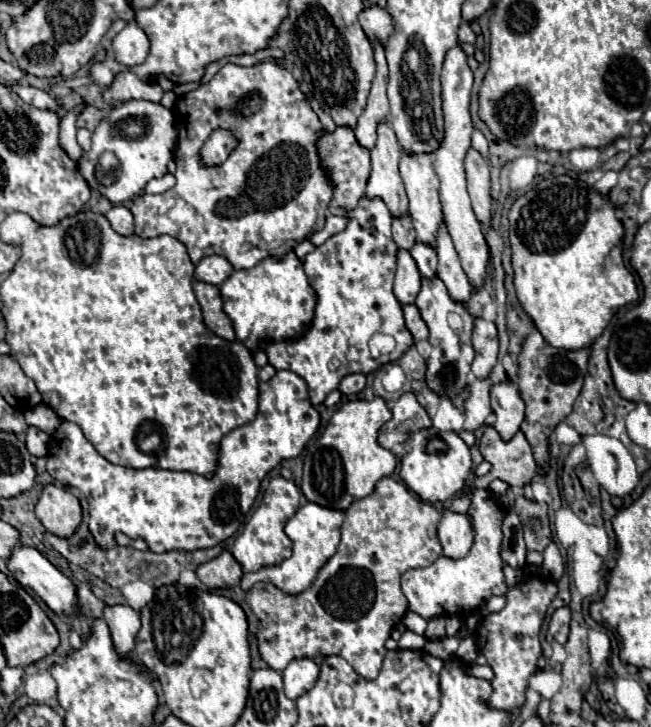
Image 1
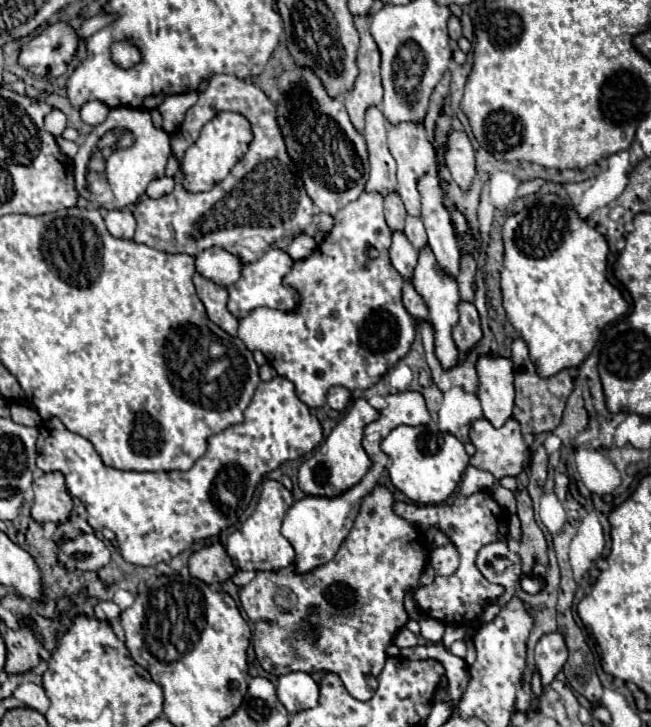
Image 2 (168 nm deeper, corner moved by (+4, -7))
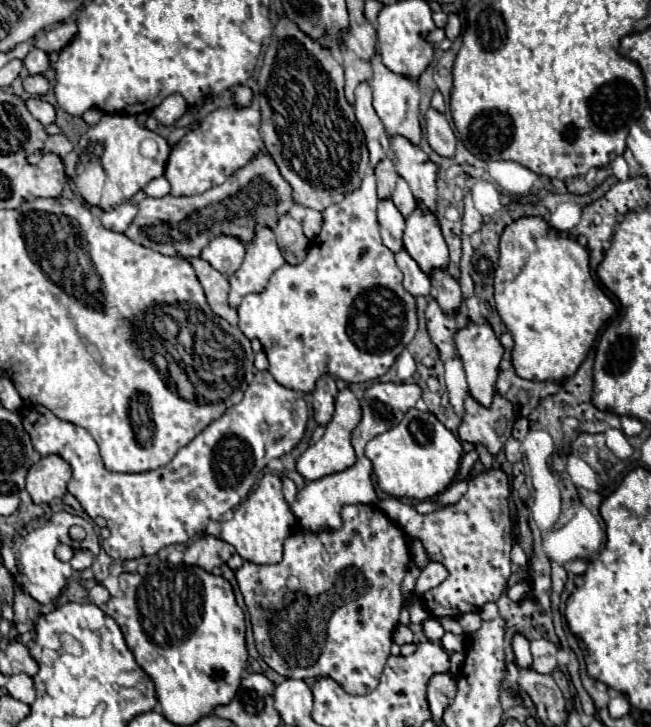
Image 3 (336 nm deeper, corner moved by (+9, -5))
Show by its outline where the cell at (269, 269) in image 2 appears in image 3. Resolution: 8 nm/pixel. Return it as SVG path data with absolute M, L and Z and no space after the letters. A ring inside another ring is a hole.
M256 225L254 239L246 247L244 263L230 277L230 307L238 307L248 293L260 293L266 289L270 275L286 261L276 245L274 233L268 227Z

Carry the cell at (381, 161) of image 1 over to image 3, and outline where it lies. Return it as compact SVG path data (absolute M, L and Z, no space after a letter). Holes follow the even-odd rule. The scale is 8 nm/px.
M360 83L356 87L354 109L356 109L356 119L364 129L368 149L370 149L370 165L374 167L380 159L388 157L390 147L388 147L386 129L384 129L380 117L376 115L374 107L372 107L372 89L368 83Z

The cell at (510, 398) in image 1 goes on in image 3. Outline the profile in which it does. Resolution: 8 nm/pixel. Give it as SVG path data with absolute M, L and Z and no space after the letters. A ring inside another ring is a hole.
M470 321L464 329L460 329L460 333L456 333L456 349L458 349L458 355L464 363L464 371L466 371L466 379L468 379L468 387L470 387L472 397L480 405L488 407L492 403L492 395L496 391L498 365L500 365L500 359L502 359L502 353L504 353L504 349L502 349L498 337L494 335L490 323Z

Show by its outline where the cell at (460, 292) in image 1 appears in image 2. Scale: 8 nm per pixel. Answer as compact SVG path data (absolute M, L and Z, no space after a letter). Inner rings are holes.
M427 173L419 181L419 191L421 191L421 205L423 205L421 215L423 215L423 225L429 237L429 247L437 263L441 265L441 269L449 277L457 279L461 253L459 253L459 245L455 239L451 215L443 205L443 193L439 187L437 173Z

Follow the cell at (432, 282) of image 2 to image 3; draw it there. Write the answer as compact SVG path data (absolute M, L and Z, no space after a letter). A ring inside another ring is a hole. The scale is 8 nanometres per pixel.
M416 205L416 209L406 217L404 249L414 257L424 273L430 273L434 267L448 267L448 247L438 219L432 211L422 209L420 205Z

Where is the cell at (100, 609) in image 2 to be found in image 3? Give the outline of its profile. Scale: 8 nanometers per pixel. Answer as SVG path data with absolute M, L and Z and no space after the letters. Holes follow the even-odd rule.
M96 583L96 585L88 591L88 601L94 603L94 605L98 605L98 607L102 607L108 599L110 599L110 593L108 593L108 589L106 589L104 585L100 585L100 583Z

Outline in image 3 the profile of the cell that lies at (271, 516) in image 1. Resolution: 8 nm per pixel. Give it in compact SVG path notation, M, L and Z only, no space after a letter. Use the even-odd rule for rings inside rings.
M266 473L256 489L248 495L244 503L240 503L230 517L222 521L220 537L230 543L244 561L266 565L266 563L280 563L282 561L282 543L290 535L294 525L294 515L290 505L282 495L282 481L274 473Z

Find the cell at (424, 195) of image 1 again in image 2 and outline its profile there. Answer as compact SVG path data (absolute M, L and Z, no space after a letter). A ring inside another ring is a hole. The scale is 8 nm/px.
M415 123L389 125L387 137L389 137L389 151L397 163L397 181L399 181L397 193L401 195L407 213L421 217L421 193L417 191L417 179L421 179L421 175L427 175L435 167L433 145L425 137L423 125L415 125Z

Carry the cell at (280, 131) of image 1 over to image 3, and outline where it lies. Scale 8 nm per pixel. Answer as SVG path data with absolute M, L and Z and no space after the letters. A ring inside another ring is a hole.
M260 153L246 167L230 175L226 183L212 187L206 193L192 197L146 197L138 203L138 215L124 235L162 255L190 259L200 255L200 251L218 235L234 235L244 243L250 243L254 237L254 225L266 225L272 229L278 217L288 213L292 205L292 187L284 181L276 163Z

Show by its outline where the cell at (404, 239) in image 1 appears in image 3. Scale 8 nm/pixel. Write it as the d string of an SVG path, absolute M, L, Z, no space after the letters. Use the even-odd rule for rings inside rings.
M386 157L384 161L380 161L380 163L376 165L374 173L376 173L376 183L378 183L378 197L380 197L380 199L390 197L390 195L392 195L392 189L394 189L394 185L396 185L396 177L398 177L392 159Z

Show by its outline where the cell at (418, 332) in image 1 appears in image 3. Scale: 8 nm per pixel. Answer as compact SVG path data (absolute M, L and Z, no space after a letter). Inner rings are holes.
M400 249L400 253L396 253L396 265L404 273L404 287L414 297L430 293L430 277L416 265L416 261L408 255L406 249Z

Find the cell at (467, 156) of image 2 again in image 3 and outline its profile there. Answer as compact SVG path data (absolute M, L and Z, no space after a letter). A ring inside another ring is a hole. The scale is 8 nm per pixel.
M430 107L424 113L424 127L426 127L426 139L430 147L442 157L452 157L456 149L456 137L446 117L440 111Z

